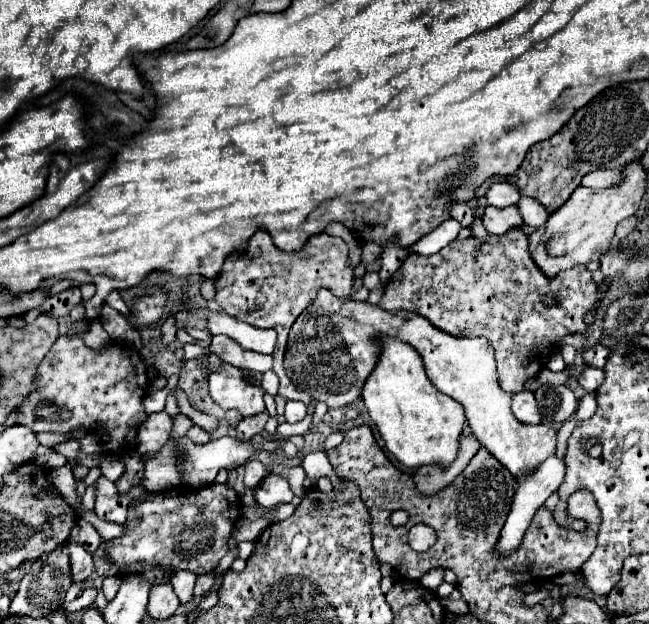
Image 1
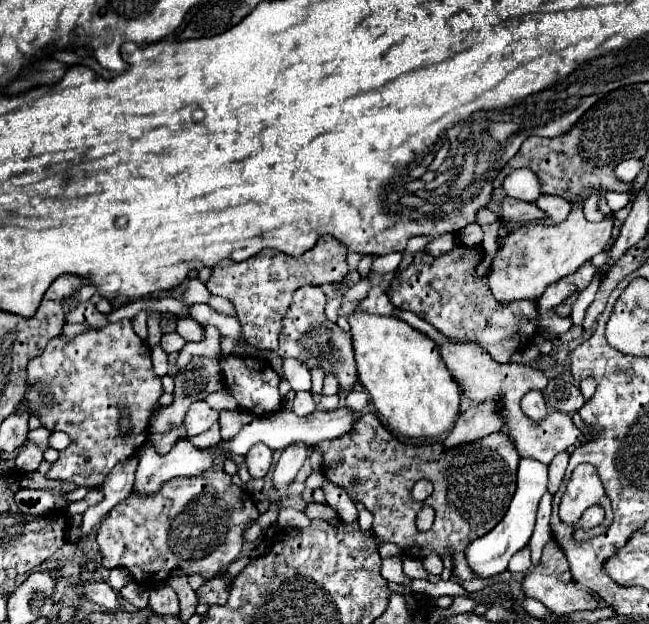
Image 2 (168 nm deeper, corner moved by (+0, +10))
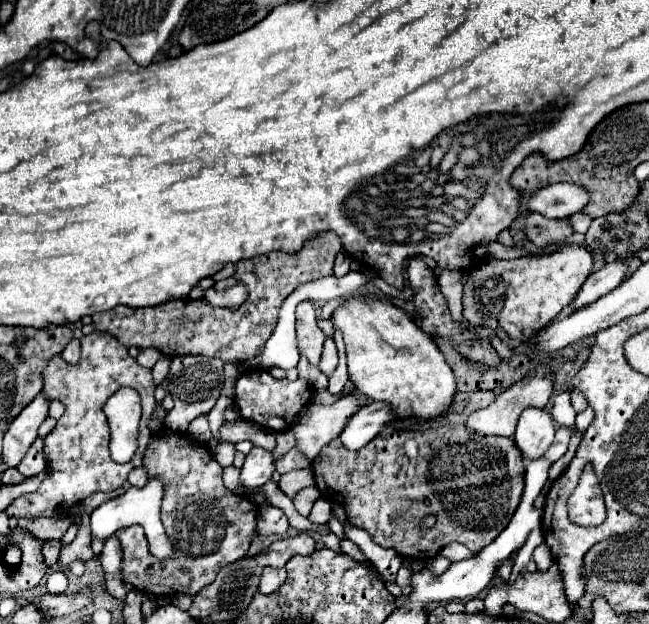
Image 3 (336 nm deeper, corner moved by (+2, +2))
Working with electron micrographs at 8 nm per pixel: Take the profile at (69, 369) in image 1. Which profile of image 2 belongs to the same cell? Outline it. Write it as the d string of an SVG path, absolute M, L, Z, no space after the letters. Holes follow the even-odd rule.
M119 320L115 324L107 324L105 328L89 328L87 332L75 336L71 342L65 342L61 336L53 338L41 356L33 358L27 368L29 384L39 384L41 390L27 390L25 402L31 404L33 414L39 414L41 426L47 430L61 430L69 434L71 444L59 452L59 460L51 464L47 478L53 480L69 480L77 486L97 488L103 484L105 476L113 470L115 464L125 462L127 458L135 456L139 448L147 442L147 426L151 408L157 404L159 396L163 394L161 380L153 372L151 364L151 348L135 334L131 320ZM123 410L129 410L131 418L131 432L119 432L119 418Z

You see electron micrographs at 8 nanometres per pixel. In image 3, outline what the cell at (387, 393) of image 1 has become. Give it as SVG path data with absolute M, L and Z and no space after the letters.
M351 296L331 314L347 346L349 378L371 400L385 400L403 420L427 422L445 414L455 396L455 376L445 356L401 308L371 296Z

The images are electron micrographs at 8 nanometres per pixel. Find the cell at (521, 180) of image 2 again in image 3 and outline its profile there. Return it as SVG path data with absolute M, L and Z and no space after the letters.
M551 184L535 190L529 196L527 206L533 212L539 212L547 218L567 218L575 212L581 212L587 204L589 194L581 186L573 184Z

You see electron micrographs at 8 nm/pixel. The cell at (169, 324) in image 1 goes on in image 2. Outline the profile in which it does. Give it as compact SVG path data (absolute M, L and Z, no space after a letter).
M163 334L161 338L161 348L171 354L171 352L179 352L185 346L185 340L179 334Z

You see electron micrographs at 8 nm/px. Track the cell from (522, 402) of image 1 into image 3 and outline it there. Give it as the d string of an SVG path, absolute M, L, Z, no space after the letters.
M533 406L529 410L523 410L517 430L515 430L515 444L519 446L521 454L529 460L541 458L555 436L555 422L545 410L535 410Z

